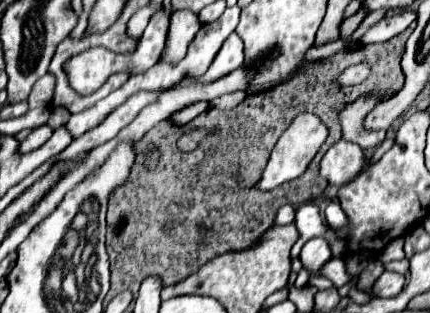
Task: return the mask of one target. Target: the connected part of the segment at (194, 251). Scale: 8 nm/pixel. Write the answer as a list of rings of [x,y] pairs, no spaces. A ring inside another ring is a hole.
[[[414,25],[384,43],[362,45],[354,53],[340,51],[324,65],[318,63],[302,75],[290,79],[288,83],[280,83],[268,91],[248,95],[238,107],[230,111],[216,111],[214,107],[208,109],[208,113],[202,115],[202,123],[198,123],[198,127],[204,127],[208,135],[190,153],[180,151],[176,141],[192,125],[176,127],[172,125],[172,121],[162,121],[140,141],[136,141],[132,145],[136,149],[132,173],[128,175],[128,181],[124,185],[112,191],[108,205],[106,247],[112,271],[110,293],[120,293],[128,289],[132,291],[132,295],[136,295],[142,279],[154,273],[162,275],[170,283],[182,281],[182,277],[188,277],[190,273],[198,271],[206,261],[214,259],[216,255],[222,255],[232,249],[244,251],[252,247],[254,241],[274,223],[280,205],[302,205],[314,197],[320,197],[326,185],[314,185],[320,183],[318,163],[324,153],[318,153],[316,159],[310,163],[308,171],[296,181],[288,181],[268,193],[254,189],[254,185],[262,177],[262,171],[278,137],[300,111],[314,113],[324,123],[328,123],[330,135],[324,145],[326,151],[326,147],[340,139],[338,111],[344,103],[356,99],[362,91],[400,91],[404,83],[400,59],[404,53],[404,43],[410,37],[412,29]],[[364,59],[372,65],[372,73],[364,81],[364,87],[356,87],[356,91],[348,91],[348,95],[336,89],[334,79],[340,75],[340,71]],[[152,147],[162,153],[162,159],[158,169],[148,171],[144,167],[144,157]],[[138,191],[146,191],[146,195],[138,197]],[[136,205],[140,205],[140,213]],[[200,223],[210,227],[210,233],[202,243],[196,235],[196,227]]]

